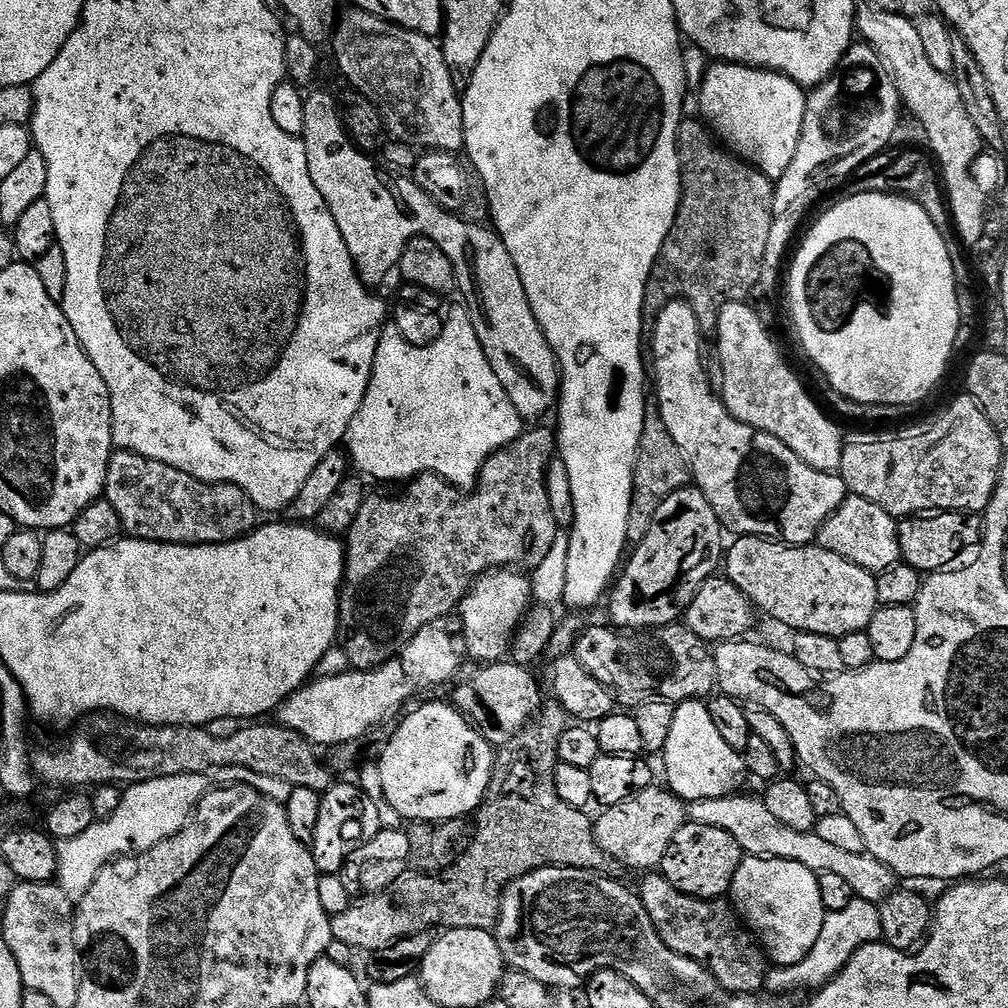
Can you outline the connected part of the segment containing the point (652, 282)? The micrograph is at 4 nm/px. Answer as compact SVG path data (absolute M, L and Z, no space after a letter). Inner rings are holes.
M681 120L680 133L676 135L676 148L680 151L680 209L676 211L674 226L648 275L644 311L655 314L670 300L685 300L700 321L712 326L726 305L738 304L751 297L758 278L766 270L764 255L772 235L776 189L766 174L721 146L717 137L696 120Z

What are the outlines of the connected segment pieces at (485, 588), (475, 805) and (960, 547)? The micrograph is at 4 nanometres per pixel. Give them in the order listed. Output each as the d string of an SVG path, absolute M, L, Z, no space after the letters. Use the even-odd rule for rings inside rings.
M497 570L495 572L487 573L480 577L479 580L476 581L475 584L472 585L472 589L468 592L467 596L464 597L463 600L460 602L460 607L458 609L458 617L460 616L460 624L464 627L464 644L463 647L466 649L468 647L468 652L470 655L473 656L474 659L480 660L476 661L479 662L481 665L486 664L495 664L497 662L503 661L505 657L509 655L511 646L512 646L512 638L516 635L516 629L520 627L522 621L524 621L524 615L529 610L530 605L533 603L532 598L532 582L531 579L523 571L520 570Z
M451 703L424 704L397 726L392 741L378 759L378 767L382 774L384 800L397 817L404 819L405 816L408 822L458 820L475 813L483 804L492 781L494 748L477 728L472 727L471 720L467 720Z
M936 512L935 514L918 515L911 518L904 518L899 521L900 529L898 530L898 542L900 543L900 559L905 564L909 564L912 568L917 568L921 574L931 574L933 572L957 572L966 566L974 566L974 562L978 562L978 554L980 553L980 543L984 540L984 525L979 515L971 512Z

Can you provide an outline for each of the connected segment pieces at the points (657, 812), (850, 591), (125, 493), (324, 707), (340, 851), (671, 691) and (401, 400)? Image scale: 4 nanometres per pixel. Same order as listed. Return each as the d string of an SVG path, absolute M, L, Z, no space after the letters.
M664 786L642 790L642 794L634 794L634 798L626 798L626 802L604 808L601 813L595 817L594 827L605 857L613 856L628 868L648 868L644 870L659 869L670 842L674 842L674 834L686 823L685 801Z
M736 536L733 541L722 556L723 575L734 582L734 586L738 586L759 611L761 608L770 619L792 628L793 633L809 632L839 638L862 632L867 630L870 618L874 618L876 609L881 607L876 576L830 550L819 546L781 544L765 540L763 536Z
M113 451L108 469L106 470L106 486L104 487L103 499L114 506L115 513L122 522L124 532L133 540L153 540L155 544L228 544L231 540L239 540L248 535L257 527L258 510L254 502L246 493L233 484L205 484L204 481L194 478L190 474L182 474L182 470L174 470L174 466L166 466L162 462L154 462L150 458L142 458L133 452Z
M435 623L418 630L409 644L393 660L387 660L382 666L313 679L280 705L279 723L303 736L313 746L356 742L359 736L378 727L411 696L446 683L459 670L461 649L458 644L456 649L451 634L440 627L439 623Z
M333 783L320 797L317 825L314 826L314 838L310 847L316 869L325 876L343 873L344 863L351 861L357 850L370 842L370 838L374 838L374 834L378 834L382 827L381 805L370 799L363 788L352 784Z
M683 623L667 624L647 631L636 630L631 634L607 627L585 627L576 640L574 655L587 672L594 674L602 686L611 690L617 705L635 710L647 698L649 701L668 701L677 706L686 700L703 701L717 691L713 649Z
M459 307L454 309L452 313L447 313L444 329L438 338L438 342L434 342L430 346L410 346L410 342L406 342L406 338L402 338L402 334L398 334L395 326L381 327L378 350L374 354L374 364L370 374L370 382L366 386L366 394L362 398L362 404L358 406L358 414L354 414L342 441L351 467L355 471L357 468L357 473L363 474L362 472L365 472L366 475L373 476L376 480L404 480L403 482L408 482L417 476L421 476L424 472L434 472L448 481L449 484L454 485L455 488L471 490L476 486L476 481L484 463L498 449L514 442L520 436L520 433L525 431L526 421L524 417L518 414L514 402L510 402L510 394L502 386L502 382L498 382L498 374L494 374L494 370L490 366L490 362L486 358L486 350L482 350L482 342L478 342L478 334L474 334L474 326L468 316L467 307Z

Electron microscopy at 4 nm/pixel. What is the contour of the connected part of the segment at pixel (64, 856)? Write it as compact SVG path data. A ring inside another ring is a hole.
M217 768L215 772L202 774L178 774L147 780L133 784L123 793L118 810L104 820L97 820L78 838L61 840L56 844L58 870L56 880L60 888L68 895L69 900L78 902L94 886L94 878L107 864L121 856L131 856L145 852L169 840L178 834L192 819L200 800L216 786L243 786L253 788L269 796L272 800L287 801L284 792L284 780L277 776L254 774L254 770L245 768Z

